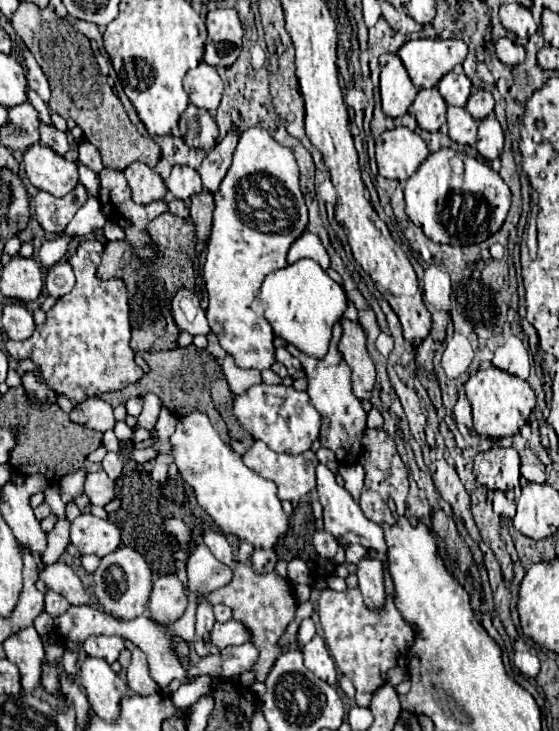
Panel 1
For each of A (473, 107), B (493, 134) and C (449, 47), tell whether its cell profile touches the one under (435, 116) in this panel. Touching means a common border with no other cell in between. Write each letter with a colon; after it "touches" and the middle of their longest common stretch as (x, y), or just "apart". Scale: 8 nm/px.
A: apart
B: apart
C: touches (428, 87)

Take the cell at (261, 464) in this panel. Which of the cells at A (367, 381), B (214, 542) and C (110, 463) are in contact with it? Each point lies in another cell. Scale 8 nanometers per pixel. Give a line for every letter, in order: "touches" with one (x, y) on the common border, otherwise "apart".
A: apart
B: apart
C: apart

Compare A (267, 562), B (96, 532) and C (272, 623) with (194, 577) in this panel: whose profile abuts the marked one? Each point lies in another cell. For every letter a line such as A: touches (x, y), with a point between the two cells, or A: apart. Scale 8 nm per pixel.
A: apart
B: apart
C: touches (222, 585)

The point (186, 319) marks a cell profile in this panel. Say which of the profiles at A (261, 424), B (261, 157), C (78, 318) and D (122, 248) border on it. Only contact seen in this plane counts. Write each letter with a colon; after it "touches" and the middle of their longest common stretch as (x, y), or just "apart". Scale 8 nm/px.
A: apart
B: touches (207, 321)
C: apart
D: touches (170, 305)

